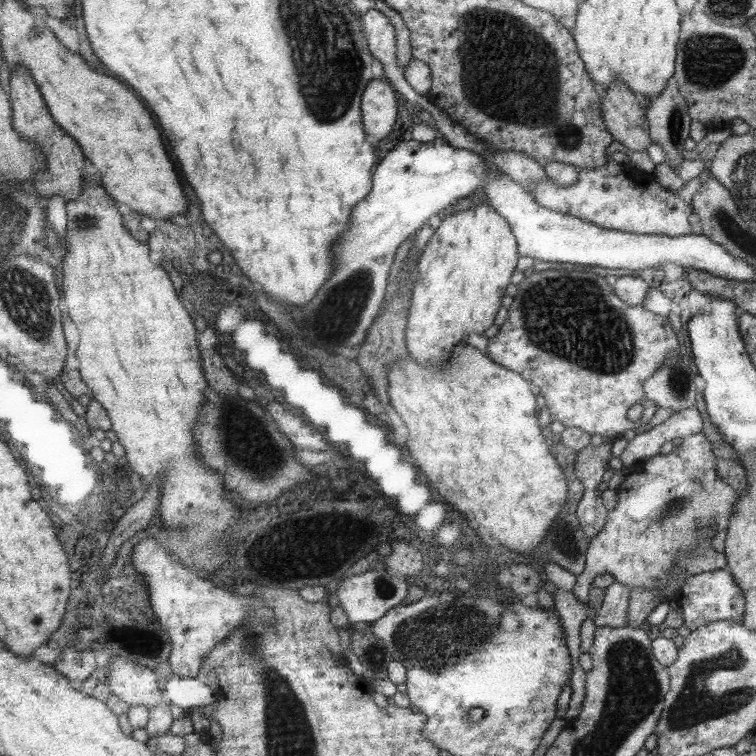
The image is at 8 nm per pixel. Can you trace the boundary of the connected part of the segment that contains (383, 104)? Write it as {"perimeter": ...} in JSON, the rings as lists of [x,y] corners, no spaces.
{"perimeter":[[[384,78],[373,79],[365,87],[364,97],[361,98],[361,116],[364,134],[369,134],[372,140],[381,140],[389,134],[397,118],[397,104],[395,92]]]}

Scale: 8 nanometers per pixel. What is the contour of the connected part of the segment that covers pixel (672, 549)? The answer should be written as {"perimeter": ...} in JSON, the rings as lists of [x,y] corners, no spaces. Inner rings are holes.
{"perimeter":[[[701,431],[693,436],[681,438],[679,450],[673,448],[667,454],[657,454],[645,459],[643,464],[635,464],[617,485],[615,492],[617,500],[615,507],[611,511],[607,511],[605,524],[595,537],[588,541],[588,547],[584,554],[584,568],[581,570],[581,574],[576,576],[572,588],[573,595],[581,600],[581,603],[585,600],[587,584],[592,582],[595,575],[603,573],[613,575],[615,581],[623,584],[629,590],[637,587],[669,589],[671,585],[675,585],[673,592],[677,594],[681,591],[681,584],[688,576],[687,574],[685,577],[679,576],[675,572],[677,553],[681,553],[681,551],[689,553],[693,547],[697,546],[697,543],[703,543],[709,529],[714,529],[714,534],[717,533],[716,520],[719,516],[725,516],[729,520],[729,517],[736,512],[735,496],[737,494],[720,478],[709,442]]]}

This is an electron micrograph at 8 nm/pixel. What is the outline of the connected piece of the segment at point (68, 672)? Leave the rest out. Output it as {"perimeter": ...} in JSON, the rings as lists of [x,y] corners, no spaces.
{"perimeter":[[[63,647],[52,664],[65,679],[81,684],[88,677],[98,674],[97,663],[91,652],[81,652]]]}

